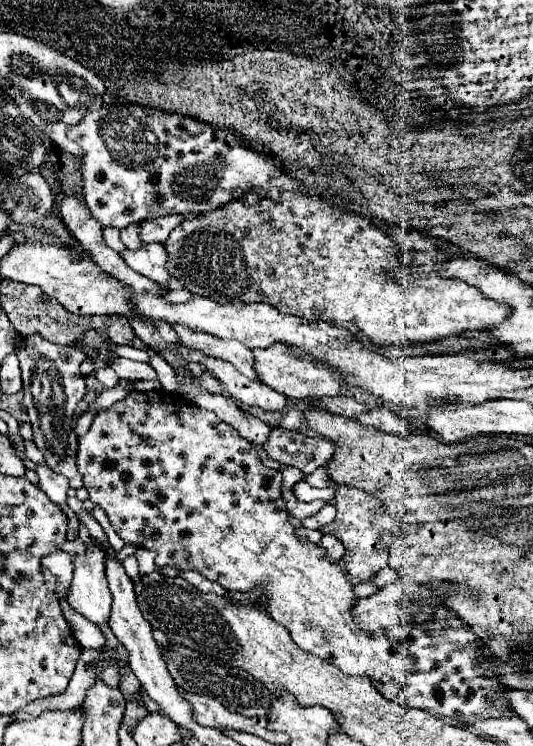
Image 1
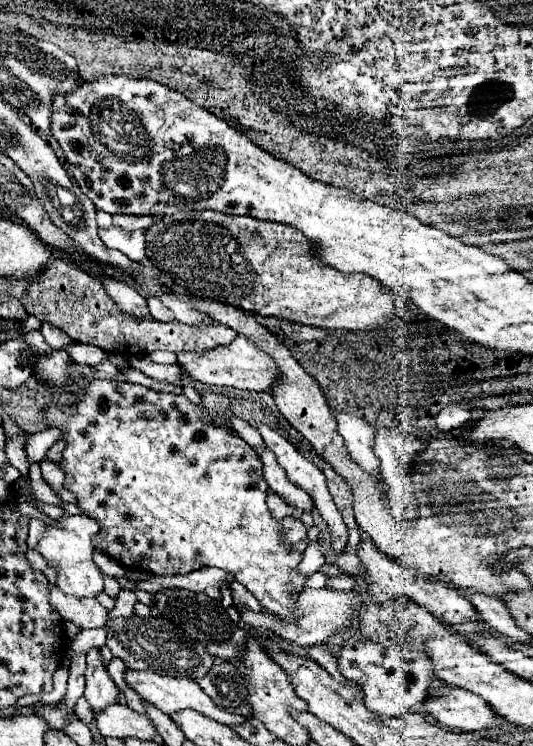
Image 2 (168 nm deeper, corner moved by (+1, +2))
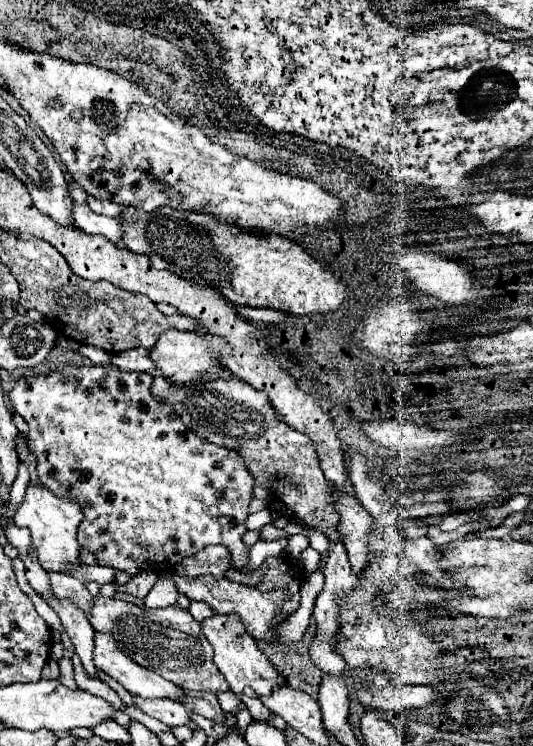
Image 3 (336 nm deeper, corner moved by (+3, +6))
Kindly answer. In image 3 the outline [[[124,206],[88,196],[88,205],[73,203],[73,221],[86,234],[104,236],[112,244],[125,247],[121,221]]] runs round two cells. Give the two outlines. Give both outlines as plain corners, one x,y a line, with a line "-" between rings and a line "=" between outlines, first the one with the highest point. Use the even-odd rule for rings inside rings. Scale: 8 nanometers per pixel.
88,196
88,205
93,212
96,214
101,214
111,218
121,219
122,212
124,212
124,206
121,204
115,204
115,202
110,202
106,200
97,200
92,196
=
73,203
73,221
80,231
86,234
104,236
112,244
125,247
124,229
121,219
96,214
87,205

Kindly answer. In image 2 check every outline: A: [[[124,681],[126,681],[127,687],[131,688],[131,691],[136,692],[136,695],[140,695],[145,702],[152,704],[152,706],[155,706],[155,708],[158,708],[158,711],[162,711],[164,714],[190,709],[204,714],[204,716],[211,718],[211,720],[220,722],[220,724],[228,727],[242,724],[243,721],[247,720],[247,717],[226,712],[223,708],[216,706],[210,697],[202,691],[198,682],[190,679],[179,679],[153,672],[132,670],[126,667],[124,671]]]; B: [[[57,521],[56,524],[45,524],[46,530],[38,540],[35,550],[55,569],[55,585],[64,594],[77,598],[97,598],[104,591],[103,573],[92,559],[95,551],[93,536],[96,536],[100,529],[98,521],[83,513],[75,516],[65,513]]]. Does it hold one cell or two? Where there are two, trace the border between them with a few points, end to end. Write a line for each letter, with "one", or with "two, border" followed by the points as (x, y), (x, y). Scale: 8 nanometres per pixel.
A: one
B: one

